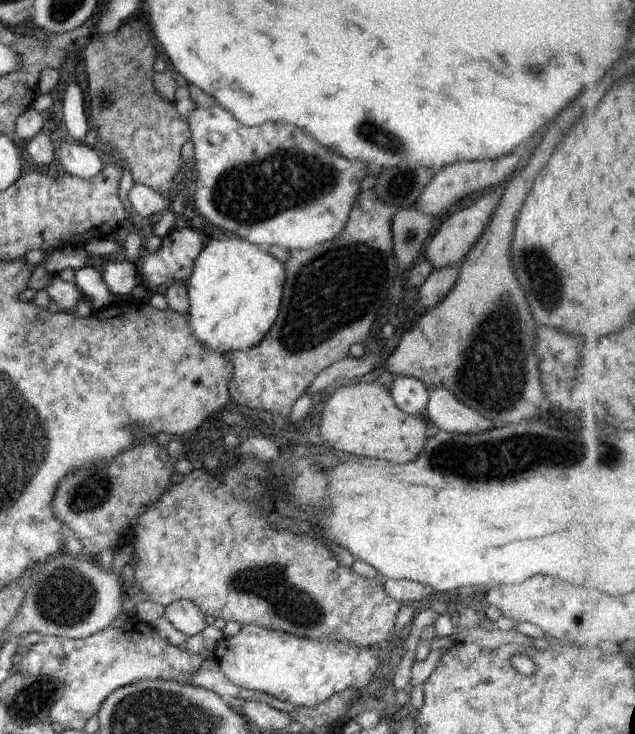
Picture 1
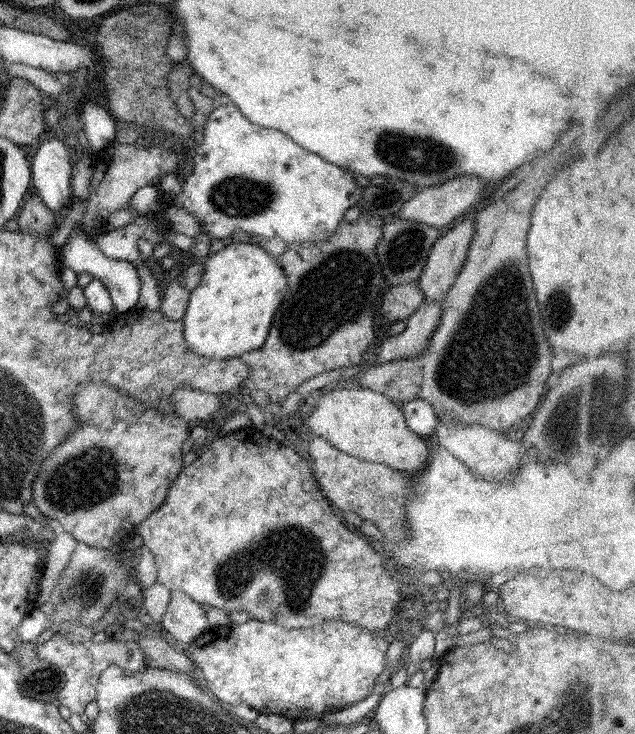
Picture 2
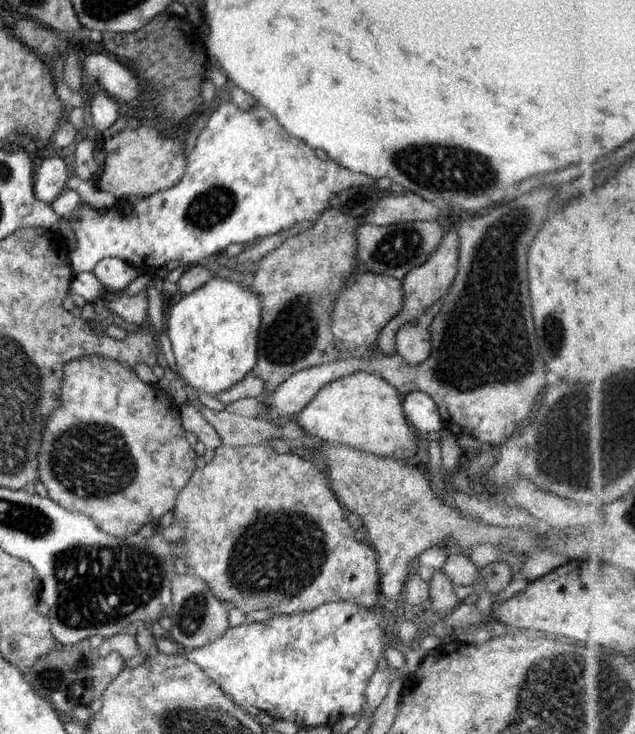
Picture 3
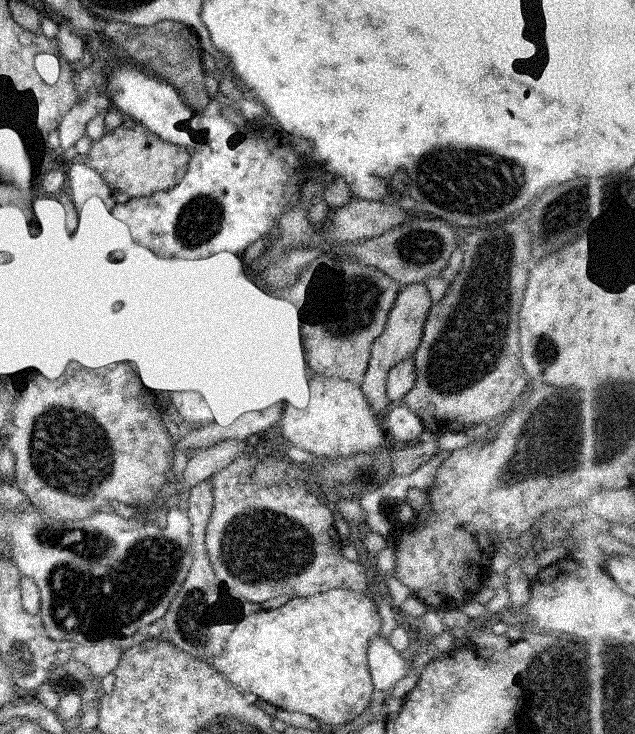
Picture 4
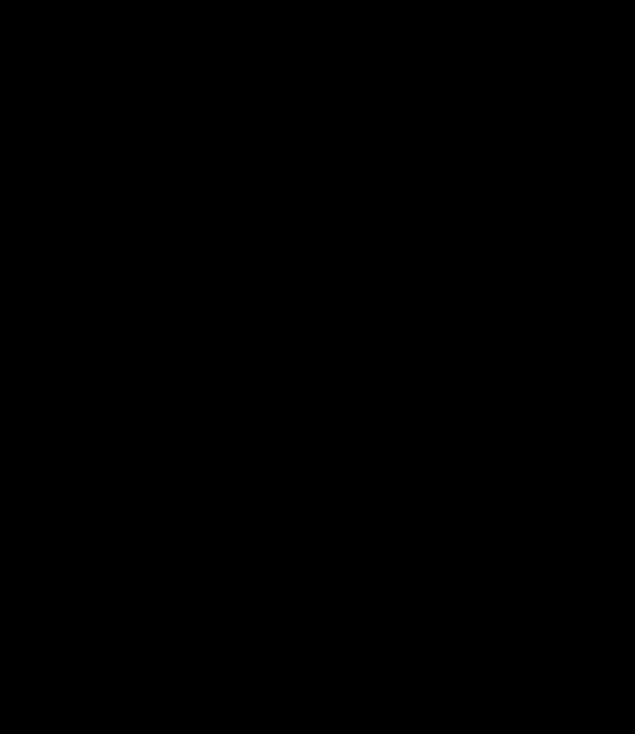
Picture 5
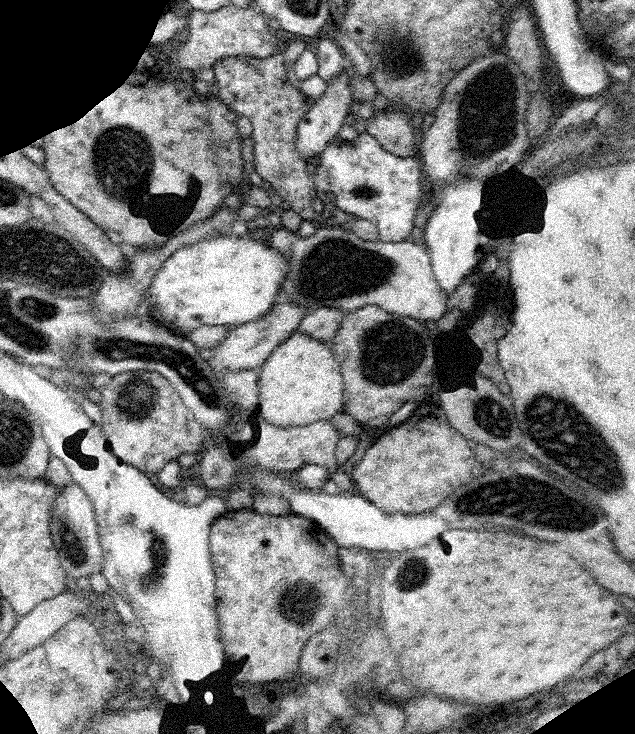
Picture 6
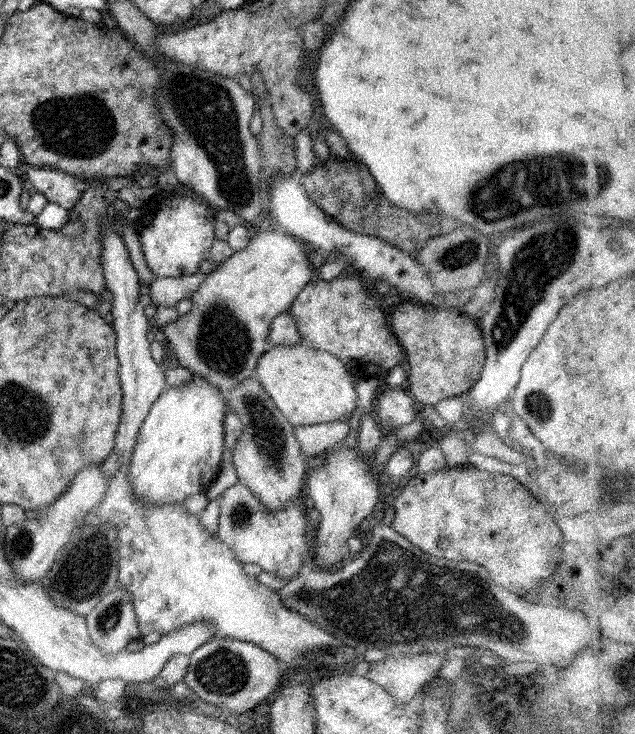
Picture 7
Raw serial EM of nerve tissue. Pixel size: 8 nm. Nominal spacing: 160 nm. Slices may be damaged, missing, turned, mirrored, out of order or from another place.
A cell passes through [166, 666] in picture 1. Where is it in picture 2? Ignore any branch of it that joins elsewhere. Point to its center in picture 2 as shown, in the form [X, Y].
[82, 664]

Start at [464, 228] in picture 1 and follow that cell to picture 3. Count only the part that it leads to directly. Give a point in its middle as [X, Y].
[422, 286]

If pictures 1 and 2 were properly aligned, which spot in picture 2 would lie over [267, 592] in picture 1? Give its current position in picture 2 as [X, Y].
[256, 593]

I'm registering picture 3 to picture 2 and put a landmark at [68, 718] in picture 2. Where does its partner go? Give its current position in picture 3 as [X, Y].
[67, 719]

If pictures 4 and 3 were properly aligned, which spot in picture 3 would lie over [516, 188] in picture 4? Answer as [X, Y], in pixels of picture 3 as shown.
[509, 185]

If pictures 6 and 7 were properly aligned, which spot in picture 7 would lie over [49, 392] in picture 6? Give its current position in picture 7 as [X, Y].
[196, 612]

